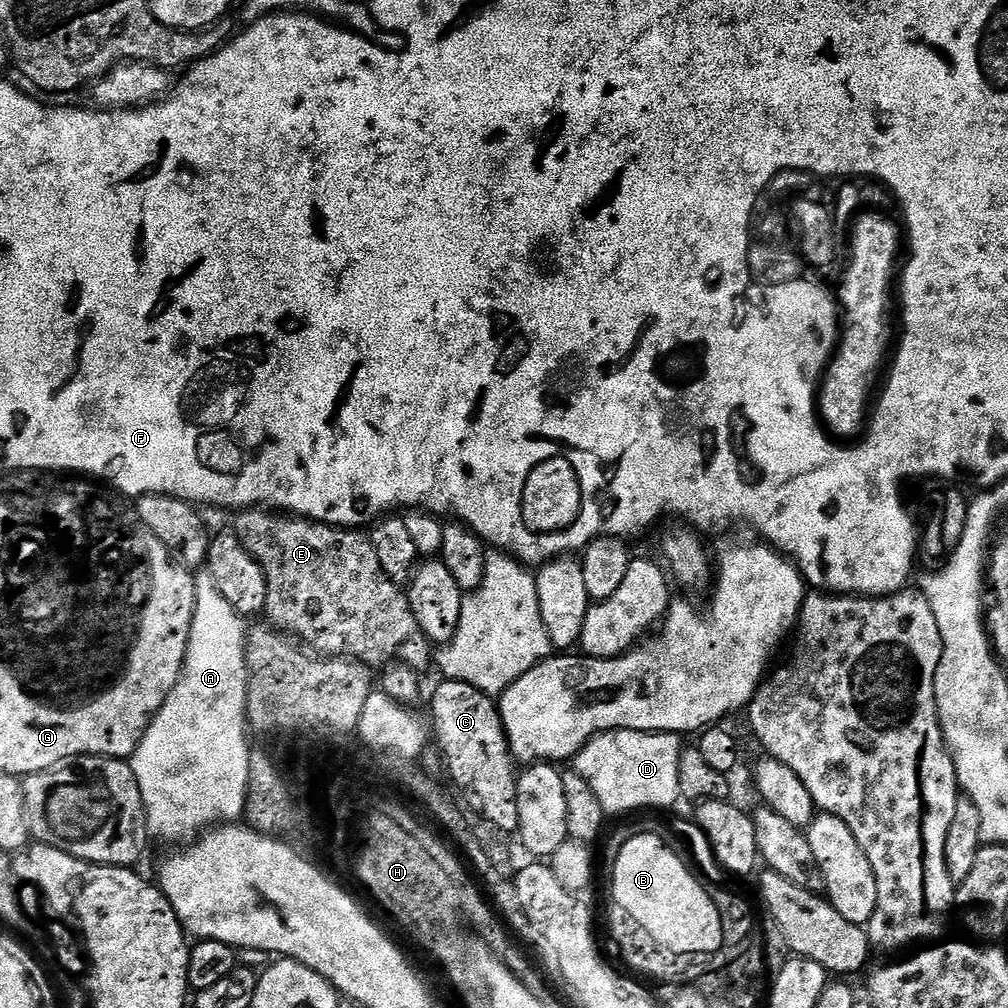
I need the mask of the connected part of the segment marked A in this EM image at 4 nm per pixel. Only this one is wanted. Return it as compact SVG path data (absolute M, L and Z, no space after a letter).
M197 571L195 578L196 609L194 622L190 626L184 671L176 683L176 690L160 707L160 715L153 718L151 729L145 734L144 740L138 742L134 753L136 781L138 790L144 796L144 812L150 821L151 835L161 836L176 844L172 846L183 845L184 836L195 837L201 830L211 829L217 822L239 821L244 800L248 797L250 747L248 736L244 733L248 715L249 677L244 653L244 643L248 637L246 620L238 615L230 602L226 602L226 598L222 598L218 582L214 582L208 571Z

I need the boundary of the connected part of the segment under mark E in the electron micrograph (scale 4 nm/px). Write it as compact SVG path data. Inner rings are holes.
M268 506L241 508L235 516L231 531L248 553L260 561L266 574L266 616L275 627L299 638L305 645L321 648L324 651L321 653L347 654L369 666L400 660L411 668L424 670L433 663L434 645L422 634L422 626L418 626L418 618L410 610L407 591L394 583L382 568L382 562L378 562L378 553L367 531L321 524Z

